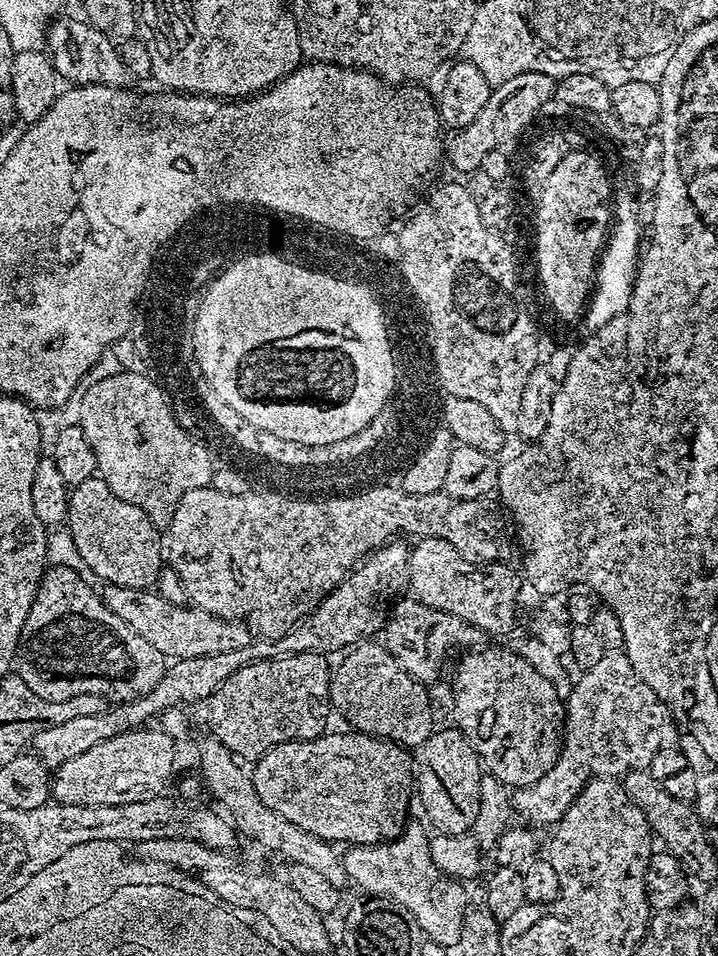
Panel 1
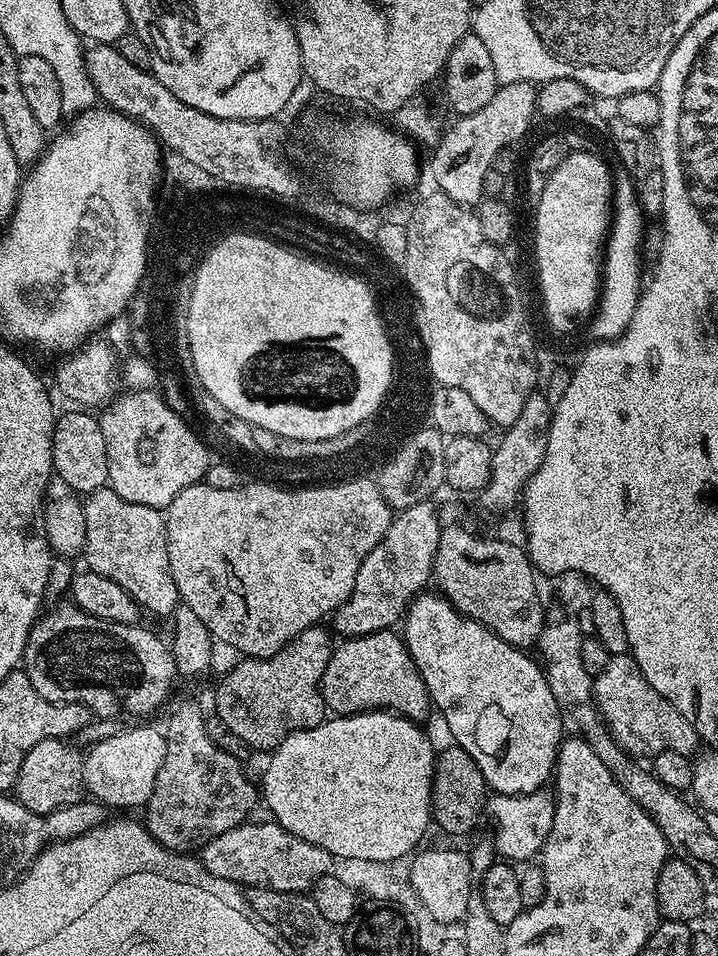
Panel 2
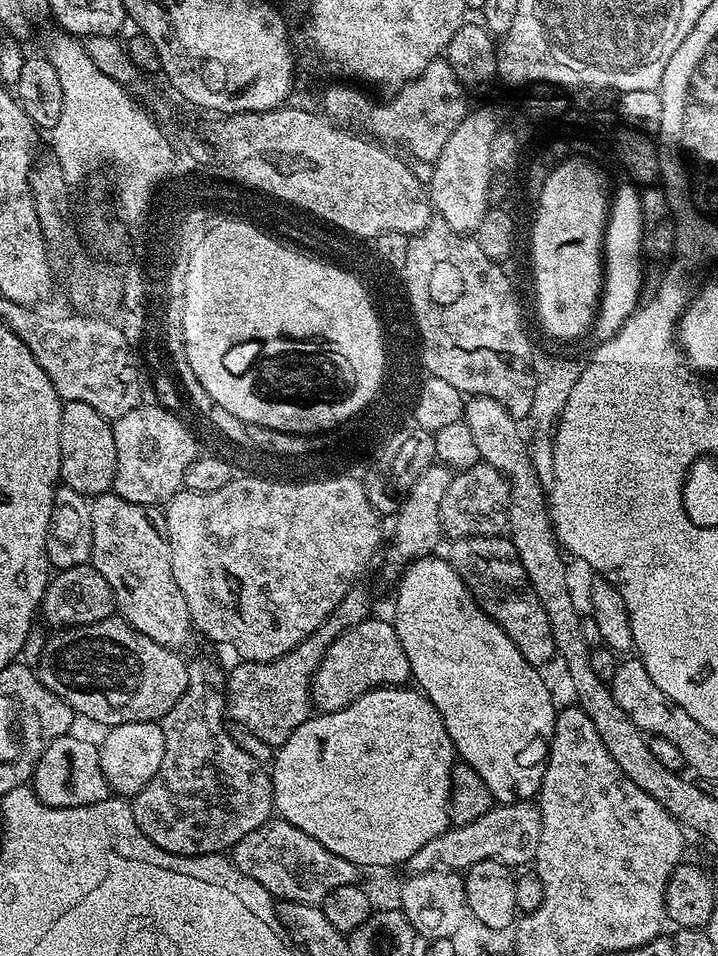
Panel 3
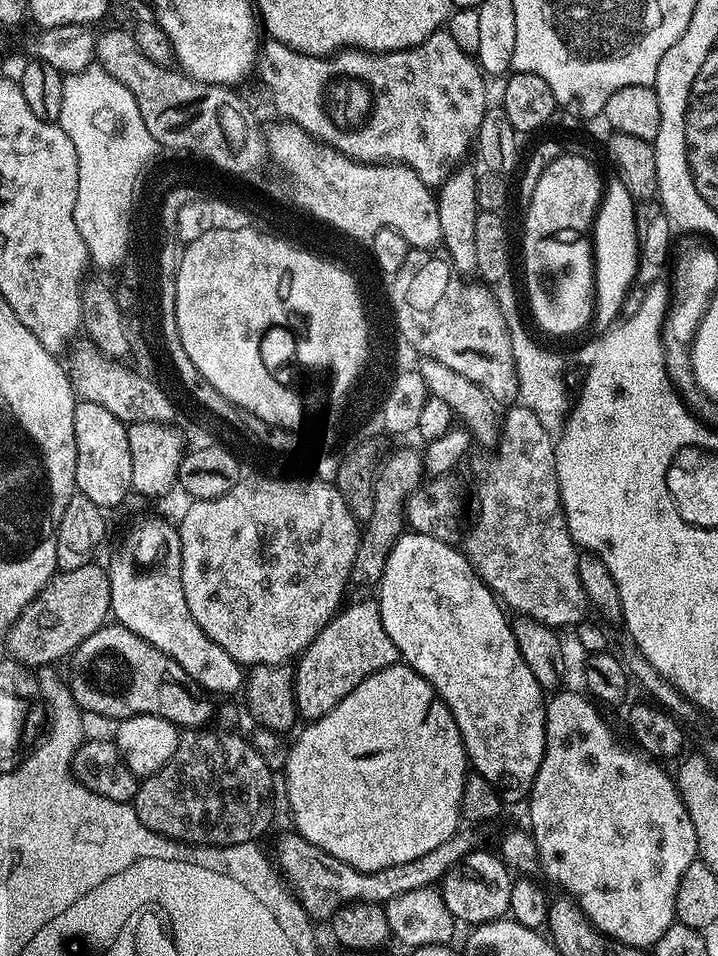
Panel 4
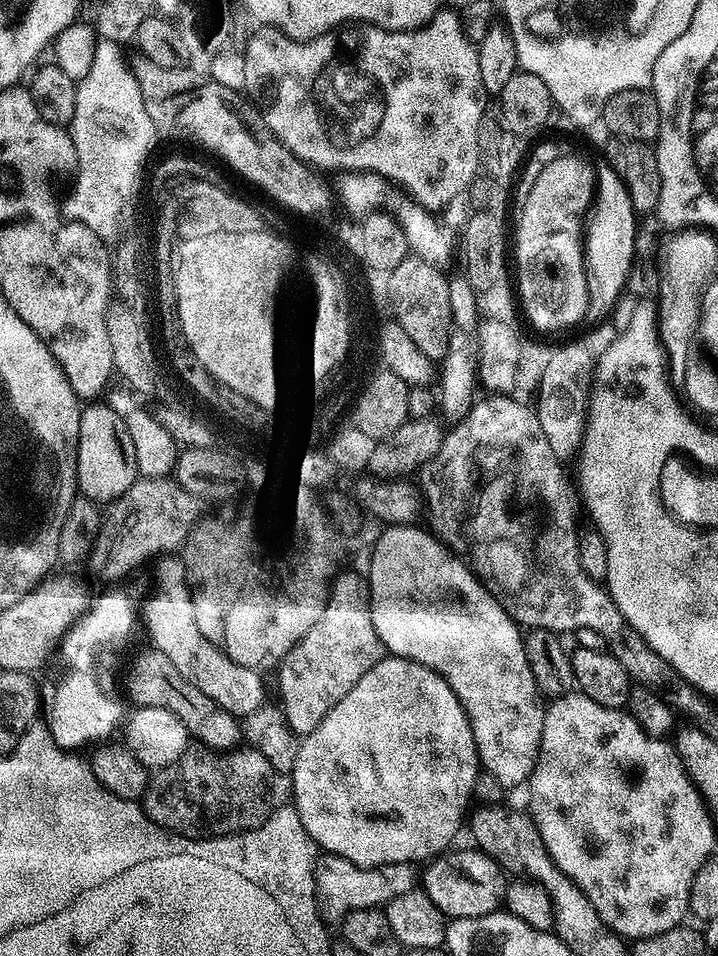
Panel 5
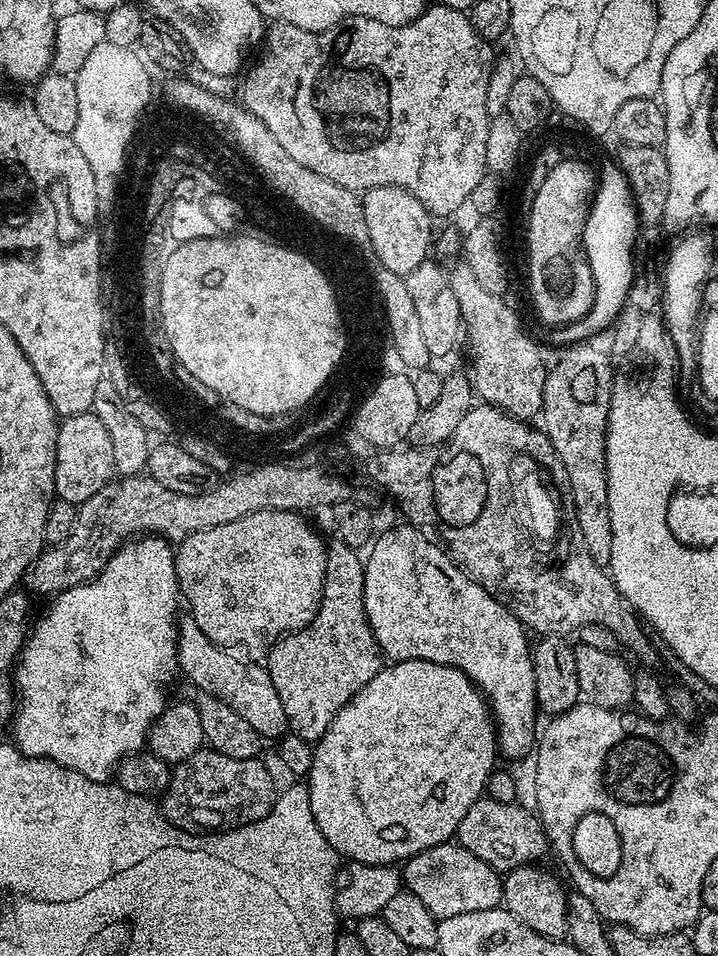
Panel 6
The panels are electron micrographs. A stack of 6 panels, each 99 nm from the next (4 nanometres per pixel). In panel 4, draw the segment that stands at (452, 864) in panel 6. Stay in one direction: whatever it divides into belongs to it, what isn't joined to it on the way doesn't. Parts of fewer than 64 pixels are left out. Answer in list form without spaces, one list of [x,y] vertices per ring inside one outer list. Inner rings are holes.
[[[473,850],[444,873],[444,901],[457,921],[465,920],[468,926],[475,926],[489,924],[492,920],[503,920],[509,915],[514,876],[508,873],[509,865],[497,853],[496,856],[492,852]]]

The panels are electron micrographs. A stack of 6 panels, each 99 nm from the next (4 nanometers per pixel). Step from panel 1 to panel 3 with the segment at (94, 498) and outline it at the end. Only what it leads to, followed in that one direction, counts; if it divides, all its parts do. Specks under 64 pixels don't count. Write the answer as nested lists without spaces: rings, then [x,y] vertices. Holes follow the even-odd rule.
[[[115,491],[103,492],[91,505],[94,542],[90,563],[110,582],[119,615],[146,638],[154,638],[158,646],[184,650],[194,637],[194,625],[186,598],[182,598],[182,590],[174,582],[163,511],[156,506],[126,502]]]

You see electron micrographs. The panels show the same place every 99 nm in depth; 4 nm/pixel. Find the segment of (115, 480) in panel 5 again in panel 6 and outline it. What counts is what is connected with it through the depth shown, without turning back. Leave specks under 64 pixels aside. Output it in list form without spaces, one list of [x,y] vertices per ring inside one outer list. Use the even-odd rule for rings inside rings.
[[[89,410],[67,417],[60,424],[56,439],[54,478],[59,499],[79,506],[113,479],[115,472],[114,446],[110,442],[110,434],[106,431],[106,426],[102,426],[95,412]]]

